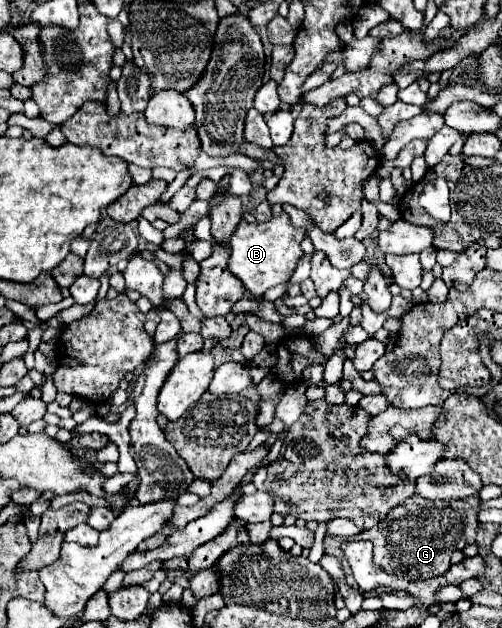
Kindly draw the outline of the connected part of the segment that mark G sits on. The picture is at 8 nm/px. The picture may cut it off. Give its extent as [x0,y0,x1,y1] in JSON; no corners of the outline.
[347,495,479,577]

